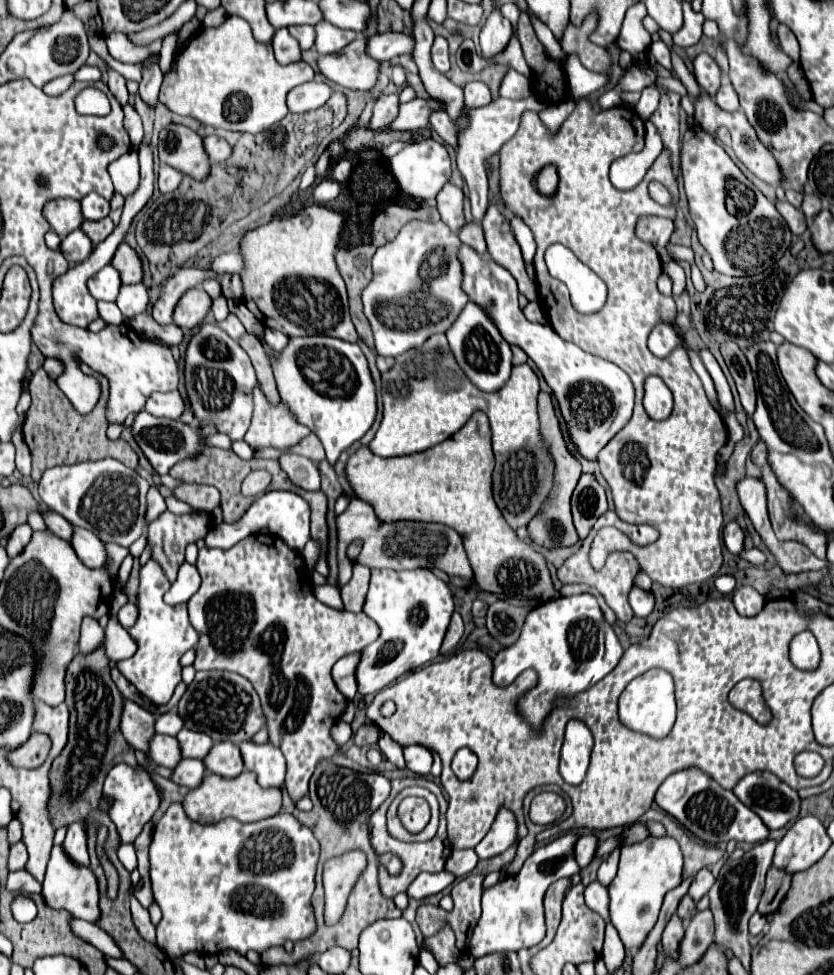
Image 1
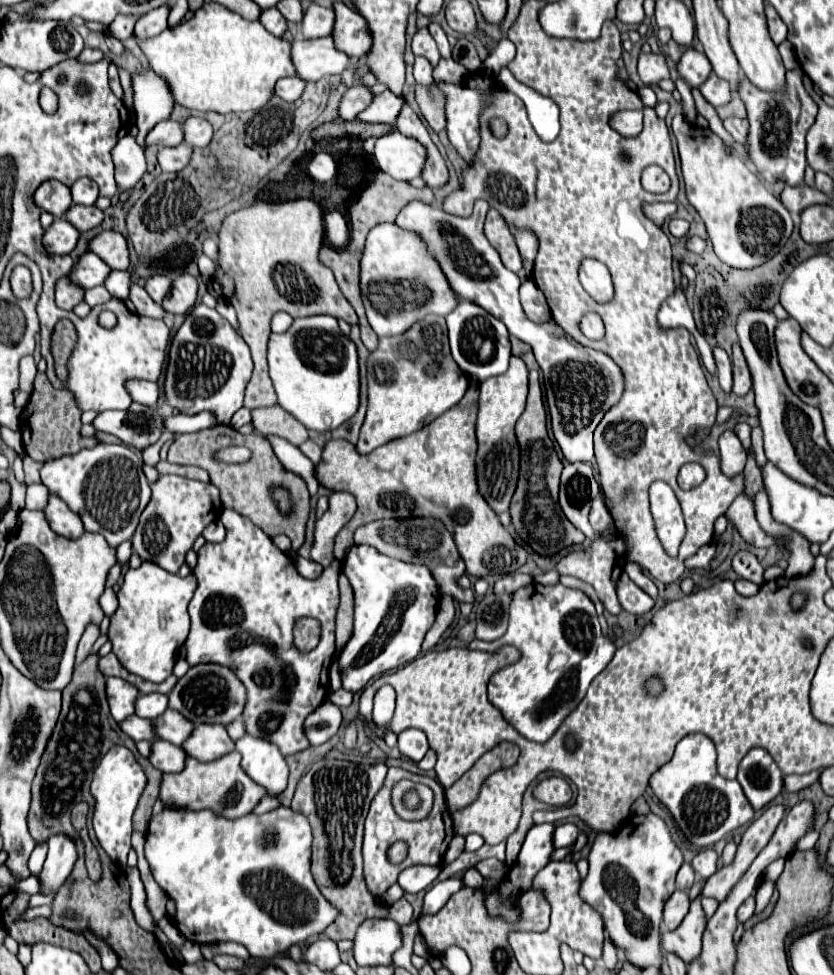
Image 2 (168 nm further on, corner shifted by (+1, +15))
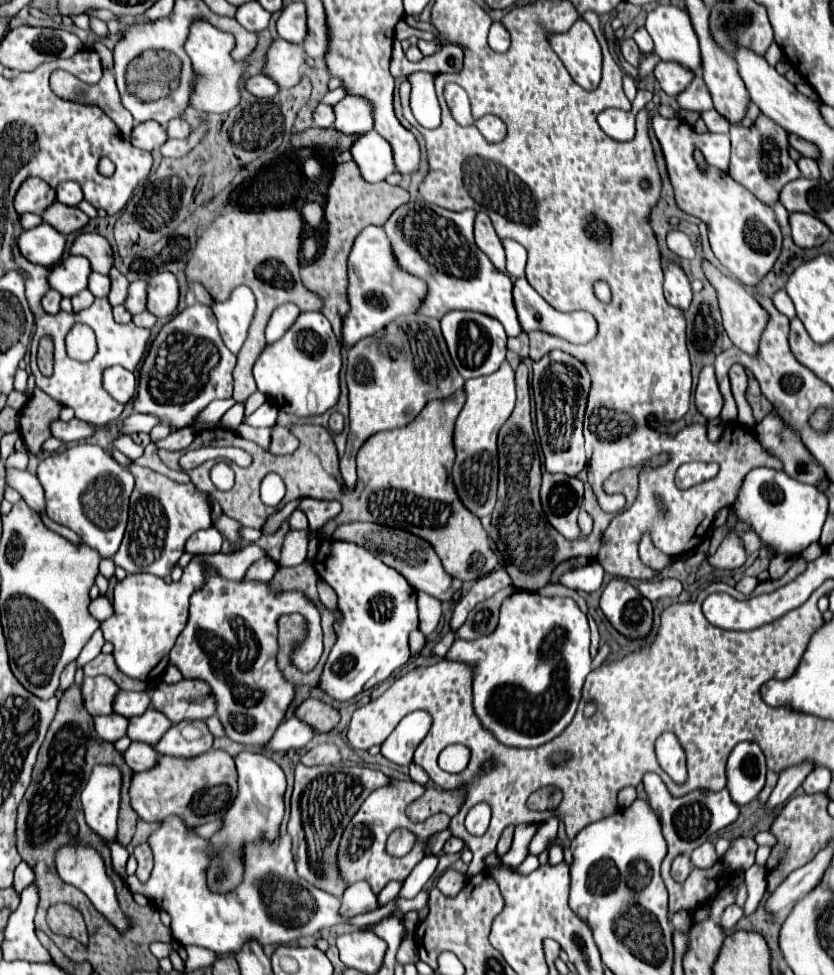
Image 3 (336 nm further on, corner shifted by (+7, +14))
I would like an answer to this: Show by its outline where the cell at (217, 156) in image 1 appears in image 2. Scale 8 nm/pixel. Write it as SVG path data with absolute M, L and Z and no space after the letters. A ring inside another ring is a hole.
M188 117L182 127L184 127L184 141L190 143L192 147L208 147L214 137L212 125L202 117Z

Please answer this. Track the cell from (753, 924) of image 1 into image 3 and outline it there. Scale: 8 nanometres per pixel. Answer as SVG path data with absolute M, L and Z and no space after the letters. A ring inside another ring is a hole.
M738 904L728 906L728 908L722 912L722 918L720 918L720 926L722 926L722 930L730 932L730 930L738 924L738 920L740 920L742 916L744 916L744 912L742 912L742 908L740 908Z

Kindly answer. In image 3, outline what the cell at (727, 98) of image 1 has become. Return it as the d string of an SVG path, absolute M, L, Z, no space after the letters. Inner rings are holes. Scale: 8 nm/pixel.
M696 74L692 84L676 96L676 102L682 110L692 110L692 112L704 112L704 110L712 108L712 98L710 98L708 88L704 86L704 80L700 74Z

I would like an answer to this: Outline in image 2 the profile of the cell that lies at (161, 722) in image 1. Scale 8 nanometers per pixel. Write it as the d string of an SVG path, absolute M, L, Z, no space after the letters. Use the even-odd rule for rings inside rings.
M150 693L150 695L138 697L136 715L144 719L154 719L154 717L160 717L166 709L168 709L168 697L160 693Z

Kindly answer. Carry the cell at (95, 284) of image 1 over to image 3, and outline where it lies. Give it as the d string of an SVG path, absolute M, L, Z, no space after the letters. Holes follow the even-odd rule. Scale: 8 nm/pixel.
M68 256L60 264L56 264L48 274L48 284L52 290L60 292L62 296L76 296L88 286L88 274L90 266L86 258L80 256Z

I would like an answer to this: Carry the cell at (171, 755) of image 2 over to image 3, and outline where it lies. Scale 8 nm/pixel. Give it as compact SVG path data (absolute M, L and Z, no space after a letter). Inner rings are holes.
M132 742L128 746L126 752L122 752L126 764L134 770L134 772L144 772L148 768L152 768L158 762L158 754L154 752L152 746L144 746L142 742Z

